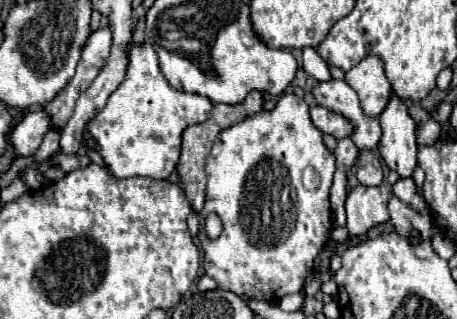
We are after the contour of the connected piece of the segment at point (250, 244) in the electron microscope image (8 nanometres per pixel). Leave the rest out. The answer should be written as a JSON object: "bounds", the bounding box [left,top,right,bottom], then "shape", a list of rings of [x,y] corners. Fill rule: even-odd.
{"bounds":[199,95,335,303],"shape":[[[281,95],[273,111],[261,109],[245,117],[243,121],[223,129],[213,141],[207,157],[207,199],[199,211],[199,241],[205,253],[203,269],[217,281],[219,289],[227,289],[243,297],[245,301],[257,299],[267,303],[279,303],[285,295],[301,293],[303,283],[315,269],[315,259],[323,245],[331,237],[331,207],[329,187],[335,173],[335,157],[323,143],[323,133],[313,125],[307,103],[297,95]],[[305,167],[313,167],[319,175],[319,187],[315,191],[305,189],[301,175]],[[209,213],[217,213],[223,221],[223,233],[217,239],[205,235],[205,219]]]}

